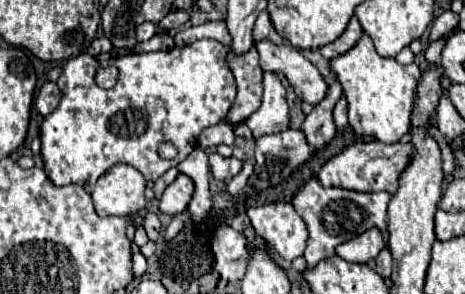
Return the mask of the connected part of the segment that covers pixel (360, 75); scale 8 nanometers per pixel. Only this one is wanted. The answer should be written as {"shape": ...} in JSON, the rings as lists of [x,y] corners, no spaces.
{"shape":[[[363,35],[351,51],[331,61],[331,69],[343,85],[349,105],[349,125],[357,135],[375,137],[383,143],[399,143],[401,137],[411,131],[411,115],[415,111],[417,85],[421,81],[417,63],[399,65],[395,59],[381,57],[371,37]]]}

